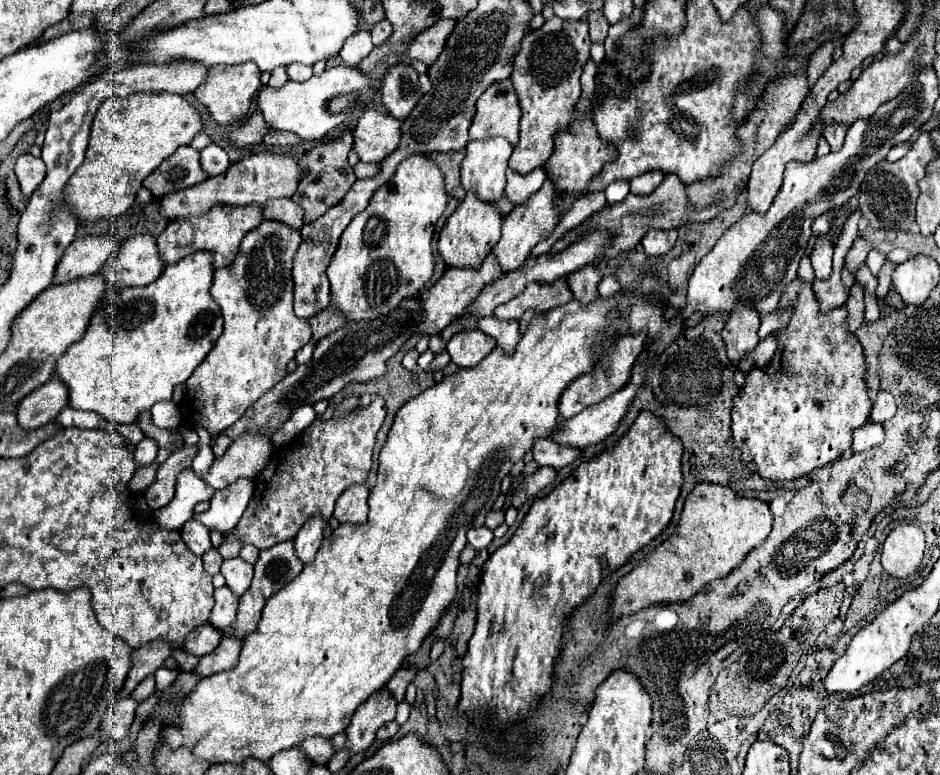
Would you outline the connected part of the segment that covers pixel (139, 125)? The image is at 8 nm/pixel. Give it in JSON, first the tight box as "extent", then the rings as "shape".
{"extent":[66,94,202,220],"shape":[[[132,94],[120,100],[106,100],[94,116],[90,144],[84,164],[74,172],[66,186],[66,204],[78,220],[102,220],[106,216],[124,214],[136,200],[136,192],[142,188],[142,180],[156,170],[168,154],[178,146],[186,146],[202,130],[202,118],[198,110],[182,96],[176,94]]]}

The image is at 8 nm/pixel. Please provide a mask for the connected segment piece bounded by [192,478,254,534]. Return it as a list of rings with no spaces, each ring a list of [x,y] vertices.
[[[240,478],[234,484],[226,486],[224,490],[214,492],[210,500],[210,510],[204,514],[194,514],[192,518],[210,530],[228,534],[244,514],[244,508],[248,506],[252,492],[254,482],[250,478]]]

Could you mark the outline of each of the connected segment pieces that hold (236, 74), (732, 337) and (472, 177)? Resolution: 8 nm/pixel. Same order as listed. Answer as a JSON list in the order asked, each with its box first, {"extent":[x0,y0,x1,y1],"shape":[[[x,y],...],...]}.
[{"extent":[194,62,260,124],"shape":[[[244,62],[238,66],[210,68],[206,80],[194,90],[194,96],[200,104],[206,106],[206,110],[218,124],[234,124],[236,120],[244,118],[258,88],[260,88],[260,70],[252,62]]]},{"extent":[722,306,760,362],"shape":[[[734,306],[728,314],[726,326],[722,330],[722,338],[726,344],[728,358],[736,362],[746,352],[752,352],[758,344],[758,326],[760,314],[748,306]]]},{"extent":[462,138,512,202],"shape":[[[504,138],[472,140],[466,146],[462,164],[462,186],[476,192],[482,200],[496,202],[504,194],[510,154],[512,144]]]}]

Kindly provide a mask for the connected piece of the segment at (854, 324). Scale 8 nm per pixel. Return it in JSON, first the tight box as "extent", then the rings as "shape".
{"extent":[846,284,864,332],"shape":[[[854,284],[850,288],[850,298],[846,302],[846,308],[848,308],[848,330],[850,332],[856,332],[862,324],[864,324],[864,290]]]}

